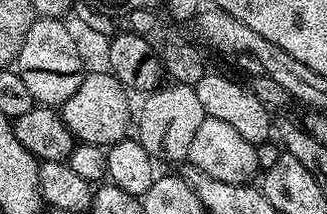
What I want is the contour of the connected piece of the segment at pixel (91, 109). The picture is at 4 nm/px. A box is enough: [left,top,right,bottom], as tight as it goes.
[60,70,132,146]

